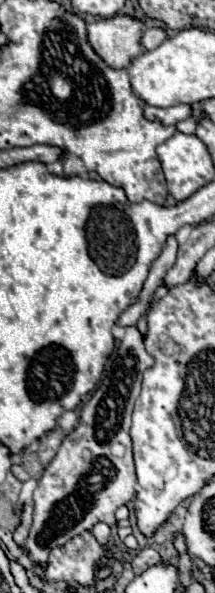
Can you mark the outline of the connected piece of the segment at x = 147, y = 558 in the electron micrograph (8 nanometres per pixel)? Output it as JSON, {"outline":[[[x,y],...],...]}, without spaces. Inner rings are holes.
{"outline":[[[144,548],[144,550],[140,550],[140,552],[134,556],[134,560],[132,560],[132,566],[134,566],[136,576],[142,574],[146,568],[154,566],[156,562],[162,562],[162,558],[160,558],[160,554],[158,554],[154,548]]]}

